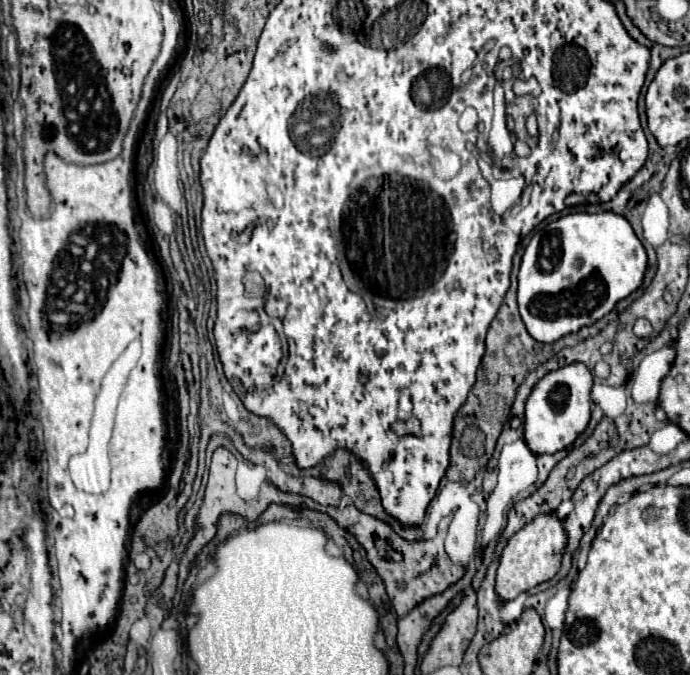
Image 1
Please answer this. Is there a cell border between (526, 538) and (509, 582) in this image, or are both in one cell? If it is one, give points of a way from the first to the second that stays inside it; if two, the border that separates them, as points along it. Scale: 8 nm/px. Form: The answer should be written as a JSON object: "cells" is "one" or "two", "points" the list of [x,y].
{"cells":"one","points":[[506,560]]}

